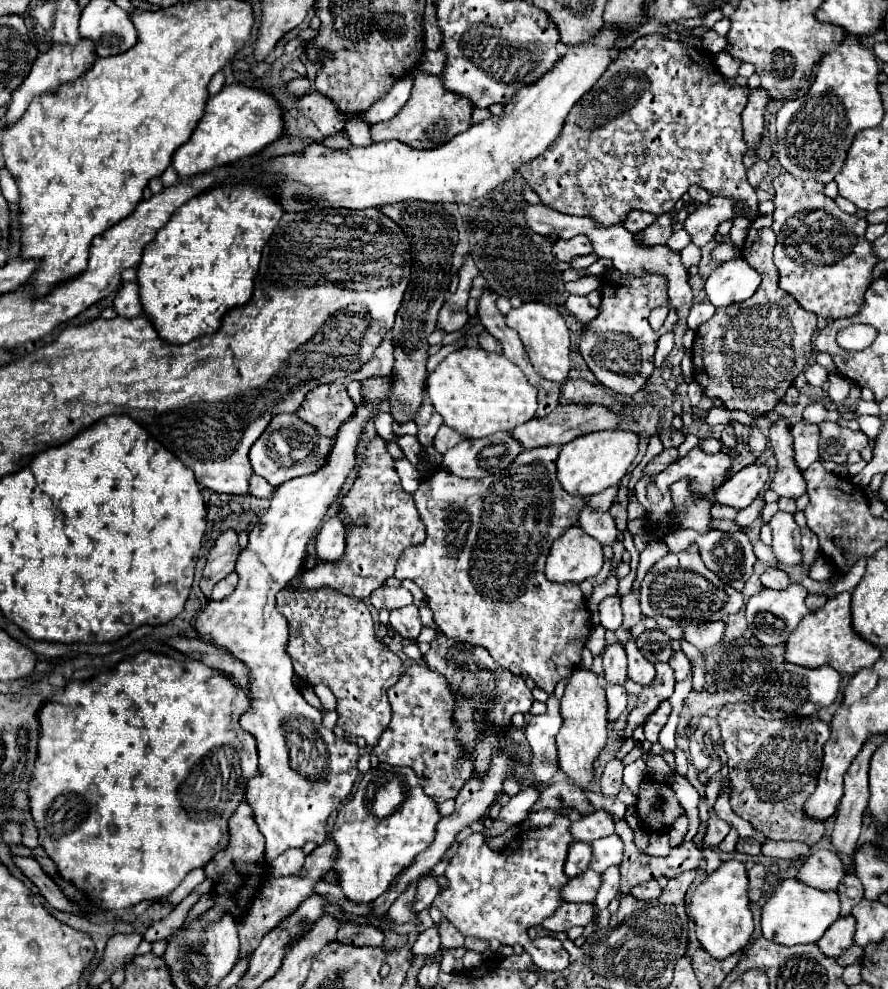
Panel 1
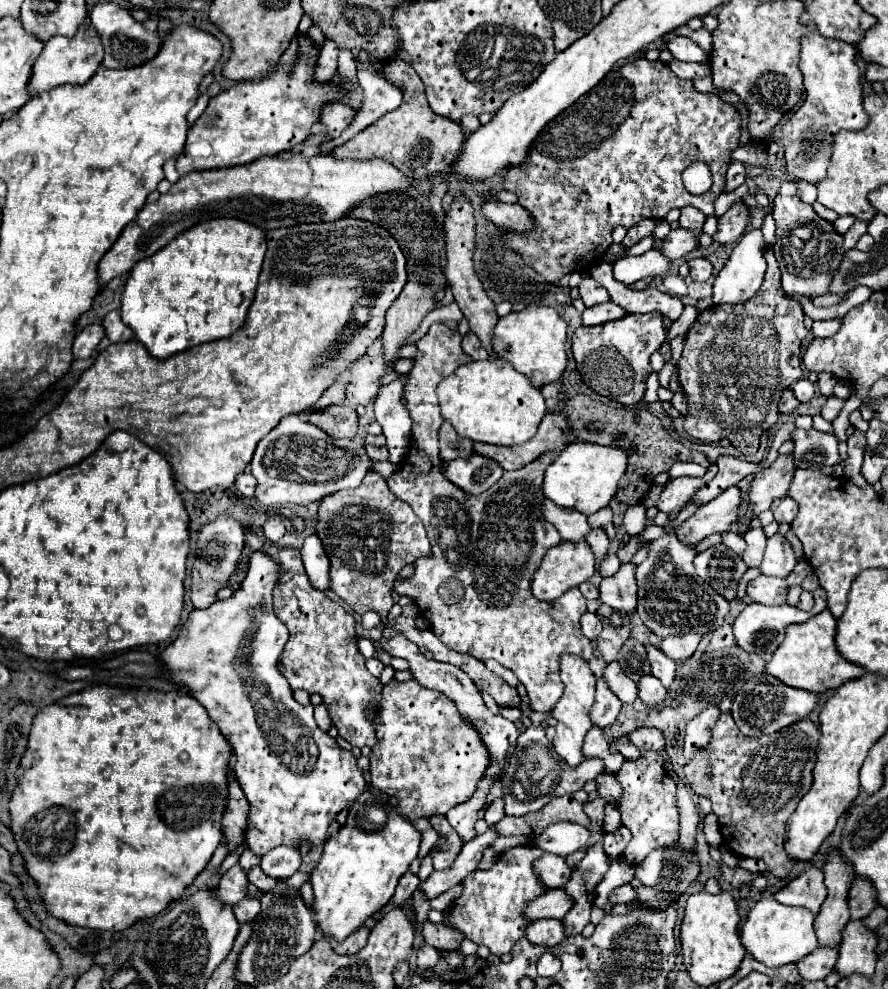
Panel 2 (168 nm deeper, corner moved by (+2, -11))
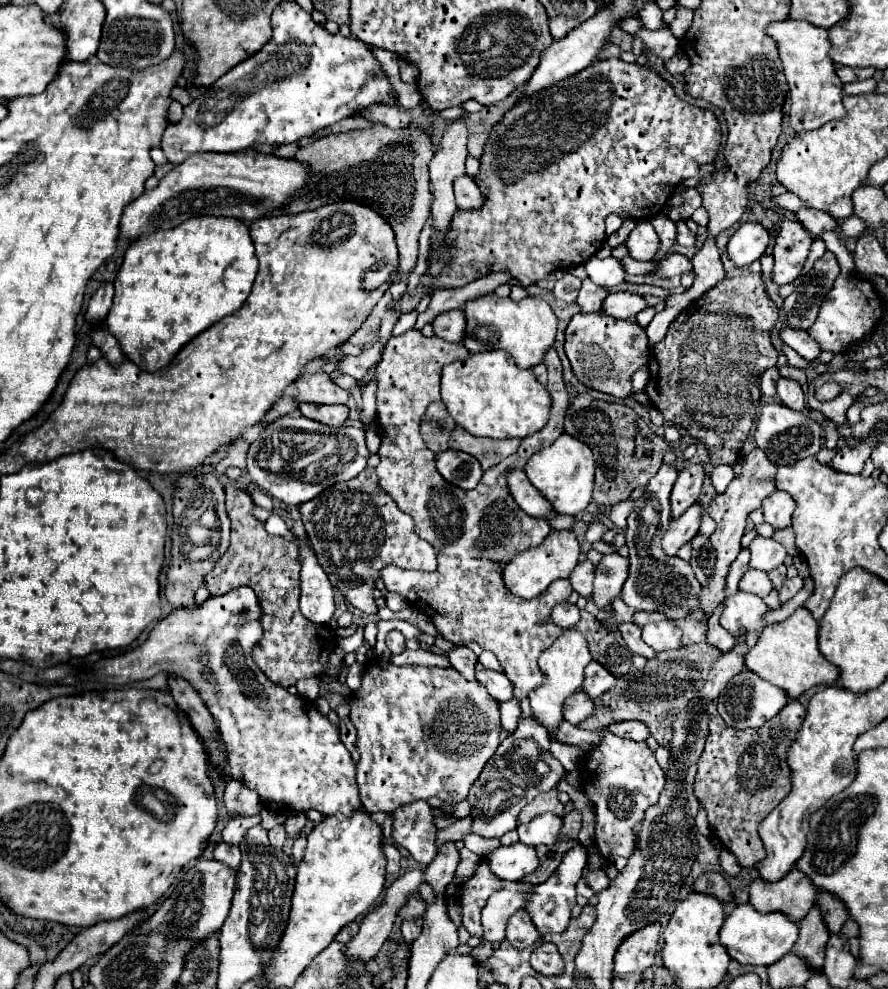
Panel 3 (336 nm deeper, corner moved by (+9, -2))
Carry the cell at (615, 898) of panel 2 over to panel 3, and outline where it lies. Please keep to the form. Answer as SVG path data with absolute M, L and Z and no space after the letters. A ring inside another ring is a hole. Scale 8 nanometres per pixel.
M586 865L586 869L584 869L582 877L584 877L584 881L588 883L588 887L594 889L594 893L606 889L608 883L610 883L610 879L606 877L606 873L604 873L602 869L592 869L592 867L588 867L588 865Z

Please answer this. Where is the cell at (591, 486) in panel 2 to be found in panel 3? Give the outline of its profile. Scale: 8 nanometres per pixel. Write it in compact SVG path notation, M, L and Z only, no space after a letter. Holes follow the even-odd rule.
M562 433L550 447L534 453L524 467L530 483L552 503L552 509L562 515L578 515L588 507L594 489L594 471L596 463L590 447L568 433Z

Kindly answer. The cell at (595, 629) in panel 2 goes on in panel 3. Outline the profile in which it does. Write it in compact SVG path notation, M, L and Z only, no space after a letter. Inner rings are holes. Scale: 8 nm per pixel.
M560 603L552 609L550 621L556 623L558 627L562 627L562 629L574 627L580 621L580 609L576 605L570 605L570 603Z

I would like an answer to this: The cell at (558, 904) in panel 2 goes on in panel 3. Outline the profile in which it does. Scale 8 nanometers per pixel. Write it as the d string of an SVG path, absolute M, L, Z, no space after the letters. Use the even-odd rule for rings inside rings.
M504 881L504 887L490 895L488 903L482 911L482 927L484 927L484 941L504 941L504 929L510 915L524 907L526 895L532 891L532 885Z

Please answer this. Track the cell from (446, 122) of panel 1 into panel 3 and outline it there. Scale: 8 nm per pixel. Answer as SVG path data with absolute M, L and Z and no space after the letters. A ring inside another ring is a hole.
M372 125L366 131L350 131L340 135L328 135L306 145L298 145L298 151L292 159L300 163L308 163L312 167L312 179L308 179L308 191L300 193L300 199L294 199L284 207L284 213L294 215L310 209L318 209L328 205L330 201L356 201L362 203L376 213L380 213L394 229L396 243L400 251L400 275L412 273L416 267L418 257L418 235L428 221L430 205L432 205L432 191L430 191L430 177L428 177L428 163L434 157L430 135L422 133L414 127L404 129L390 129L386 125Z

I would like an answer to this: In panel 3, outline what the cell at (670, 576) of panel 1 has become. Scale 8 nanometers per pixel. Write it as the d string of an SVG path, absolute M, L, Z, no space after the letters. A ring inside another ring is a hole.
M662 463L660 471L646 485L642 497L634 501L626 529L626 543L630 547L630 573L622 587L622 599L628 607L636 611L660 611L668 619L682 619L690 615L698 605L698 595L702 589L690 563L680 561L680 557L664 555L660 547L660 539L670 523L670 491L676 475L678 471L674 465Z

